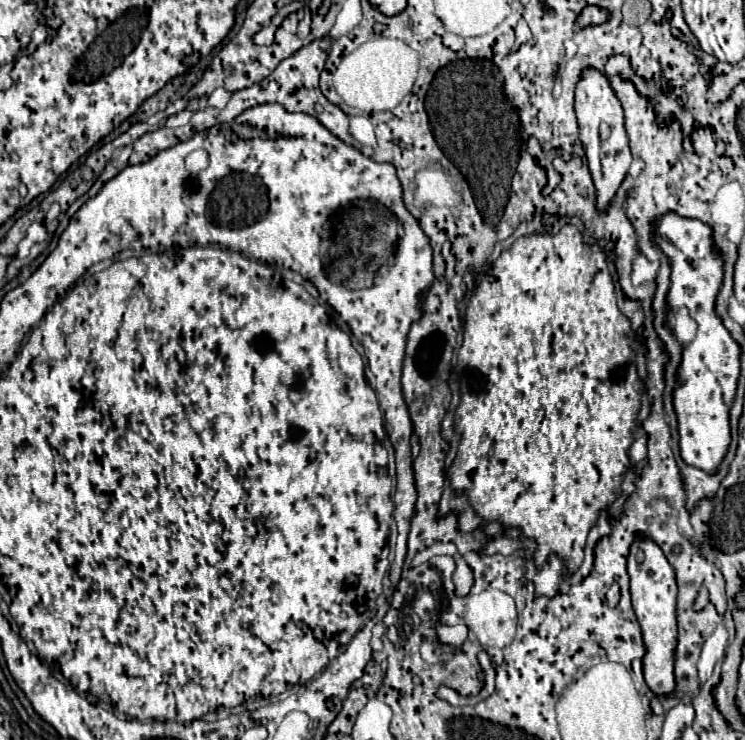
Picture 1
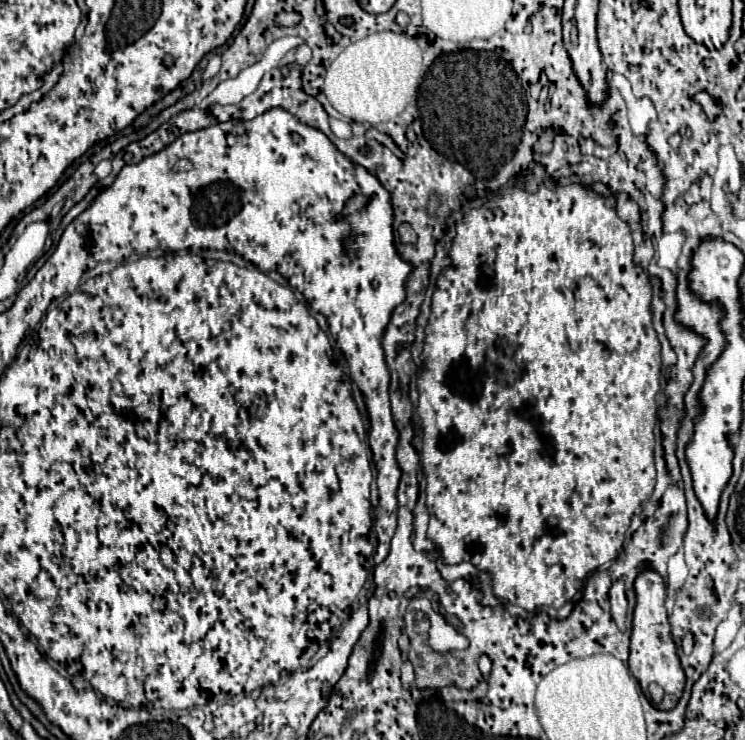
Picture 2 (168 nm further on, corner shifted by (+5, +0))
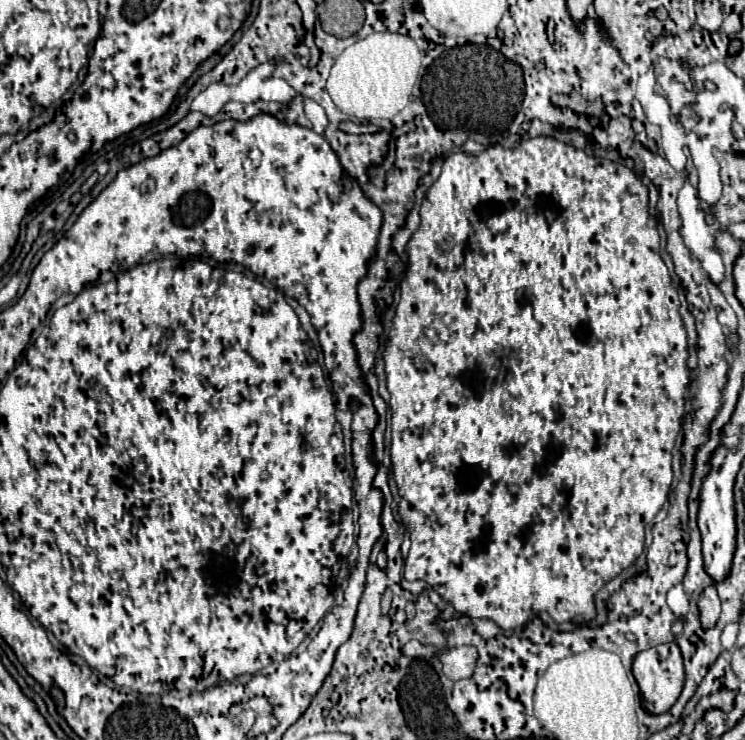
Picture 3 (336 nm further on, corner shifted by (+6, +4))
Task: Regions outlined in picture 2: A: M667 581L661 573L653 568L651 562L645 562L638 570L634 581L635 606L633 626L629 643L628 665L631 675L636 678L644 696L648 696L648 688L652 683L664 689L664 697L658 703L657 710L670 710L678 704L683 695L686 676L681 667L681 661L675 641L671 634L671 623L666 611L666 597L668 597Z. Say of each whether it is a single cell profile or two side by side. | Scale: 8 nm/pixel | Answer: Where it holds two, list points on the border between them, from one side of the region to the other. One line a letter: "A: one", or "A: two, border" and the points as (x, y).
A: one

